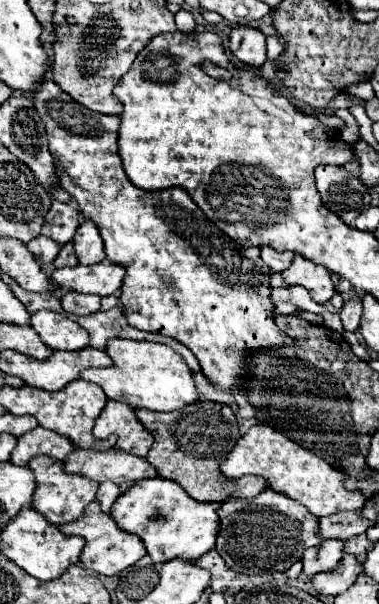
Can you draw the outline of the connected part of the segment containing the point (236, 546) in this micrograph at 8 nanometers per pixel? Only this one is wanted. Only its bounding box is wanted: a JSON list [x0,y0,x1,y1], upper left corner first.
[216,489,322,573]

